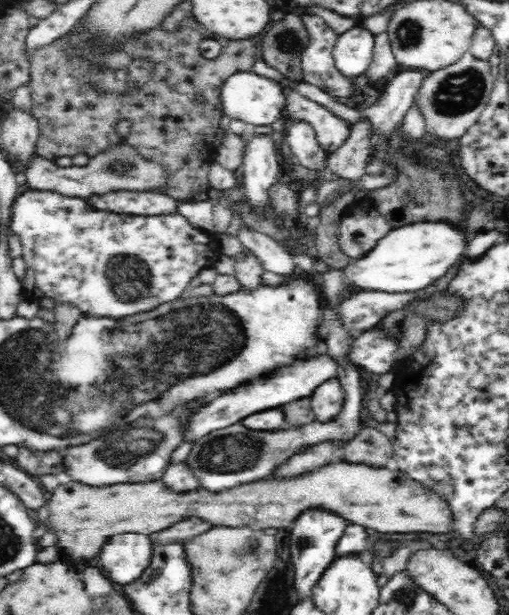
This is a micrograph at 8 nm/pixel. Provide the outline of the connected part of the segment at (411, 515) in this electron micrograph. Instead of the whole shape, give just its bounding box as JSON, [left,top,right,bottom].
[47,464,451,560]

